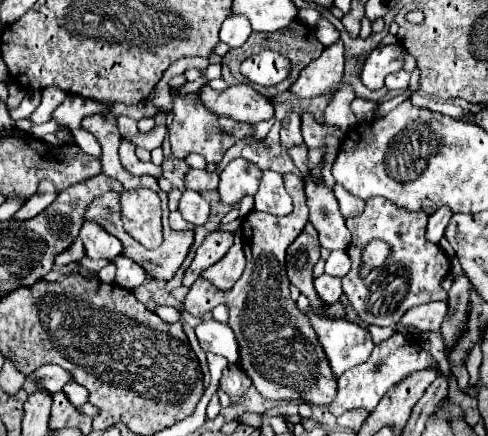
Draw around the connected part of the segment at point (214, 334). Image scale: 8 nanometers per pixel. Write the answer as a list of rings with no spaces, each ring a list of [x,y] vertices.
[[[216,320],[200,322],[196,326],[196,336],[198,336],[200,346],[206,352],[214,352],[214,346],[216,346],[216,354],[224,356],[228,360],[228,364],[234,364],[234,366],[240,364],[238,340],[236,340],[234,330],[228,328],[228,324],[222,324],[222,322],[216,322]]]

